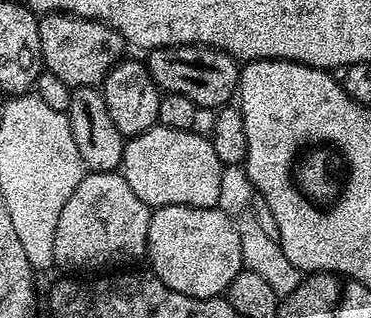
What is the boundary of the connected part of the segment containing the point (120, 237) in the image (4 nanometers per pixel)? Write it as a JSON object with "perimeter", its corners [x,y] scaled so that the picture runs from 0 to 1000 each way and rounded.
{"perimeter":[[[237,541],[208,575],[208,601],[186,613],[186,638],[175,638],[164,676],[154,689],[154,739],[143,739],[146,830],[173,833],[173,849],[213,852],[202,846],[245,846],[235,852],[278,852],[286,833],[321,840],[329,821],[364,821],[383,811],[396,792],[396,742],[402,739],[402,689],[410,660],[369,626],[358,588],[337,575],[329,541],[248,544]]]}

